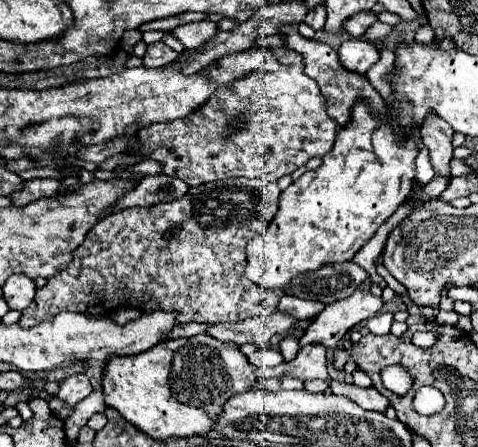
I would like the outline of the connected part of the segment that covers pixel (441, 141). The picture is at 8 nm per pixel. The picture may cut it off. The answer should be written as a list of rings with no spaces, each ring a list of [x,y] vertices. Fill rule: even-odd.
[[[428,114],[424,124],[422,124],[422,140],[430,150],[430,162],[434,170],[442,176],[448,176],[448,162],[452,158],[452,136],[454,130],[450,128],[448,122],[438,118],[436,114]]]

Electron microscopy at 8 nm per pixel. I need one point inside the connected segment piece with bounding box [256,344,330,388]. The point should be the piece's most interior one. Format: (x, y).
(311, 362)

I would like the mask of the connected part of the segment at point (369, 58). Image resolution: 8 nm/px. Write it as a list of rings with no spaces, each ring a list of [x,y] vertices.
[[[350,38],[342,42],[338,56],[340,56],[340,64],[346,70],[352,70],[358,74],[366,74],[368,68],[380,60],[378,48],[364,38]]]

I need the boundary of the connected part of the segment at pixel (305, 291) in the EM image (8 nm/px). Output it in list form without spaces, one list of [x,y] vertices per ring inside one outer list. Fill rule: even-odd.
[[[352,262],[326,264],[316,272],[294,278],[292,286],[286,288],[286,294],[330,304],[352,296],[358,284],[362,284],[366,278],[368,274]]]

